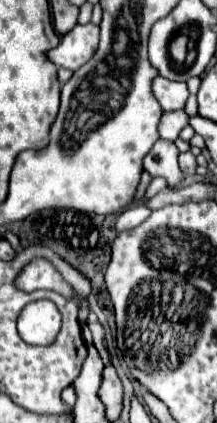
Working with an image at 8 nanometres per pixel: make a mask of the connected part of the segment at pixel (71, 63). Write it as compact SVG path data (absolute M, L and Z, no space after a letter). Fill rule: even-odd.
M77 24L71 32L67 32L59 46L47 52L47 58L67 70L79 70L97 50L99 44L99 26L95 24Z

